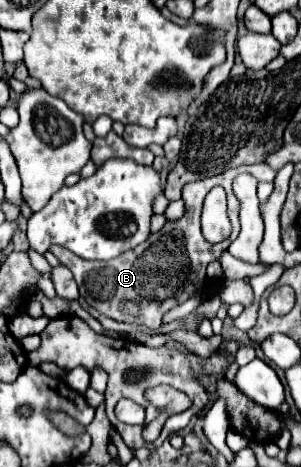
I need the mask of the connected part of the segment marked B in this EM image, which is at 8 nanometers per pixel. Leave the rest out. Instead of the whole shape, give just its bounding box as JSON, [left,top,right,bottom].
[52,163,276,327]

